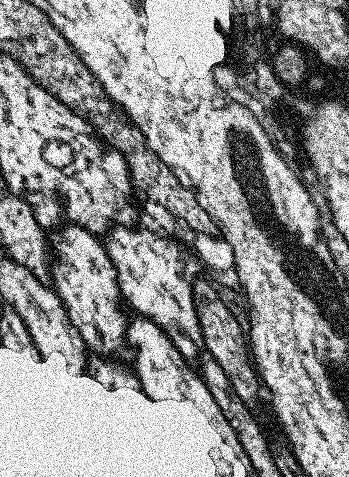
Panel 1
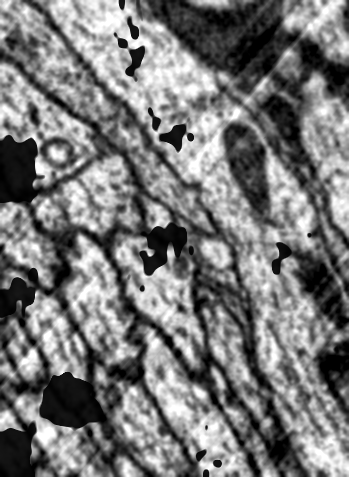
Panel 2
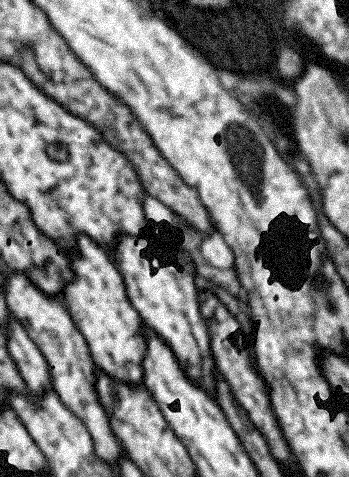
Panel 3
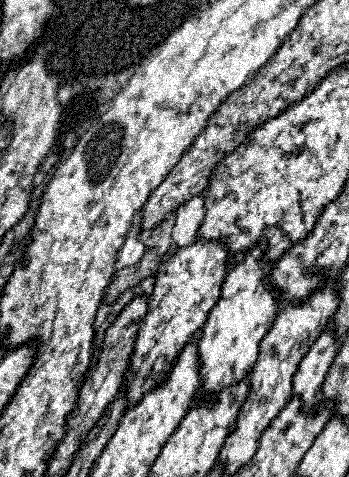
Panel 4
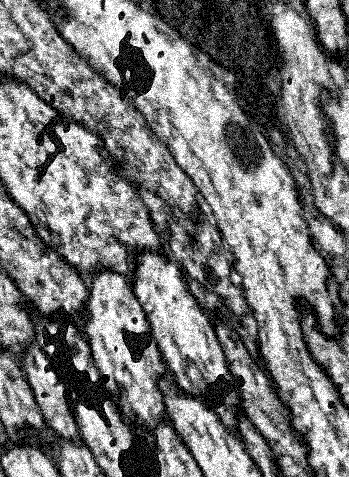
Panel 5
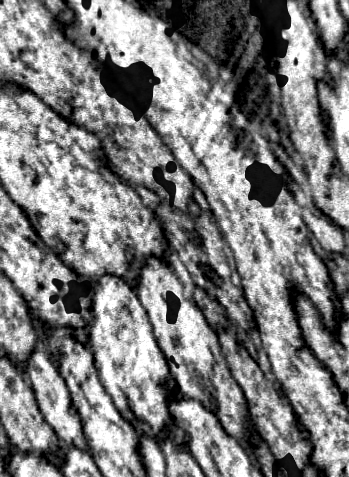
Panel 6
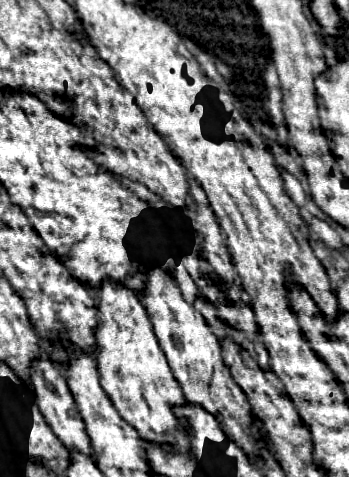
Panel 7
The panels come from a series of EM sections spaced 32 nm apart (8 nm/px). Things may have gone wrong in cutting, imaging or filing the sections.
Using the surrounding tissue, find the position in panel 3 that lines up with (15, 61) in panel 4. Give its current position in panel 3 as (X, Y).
(333, 61)

